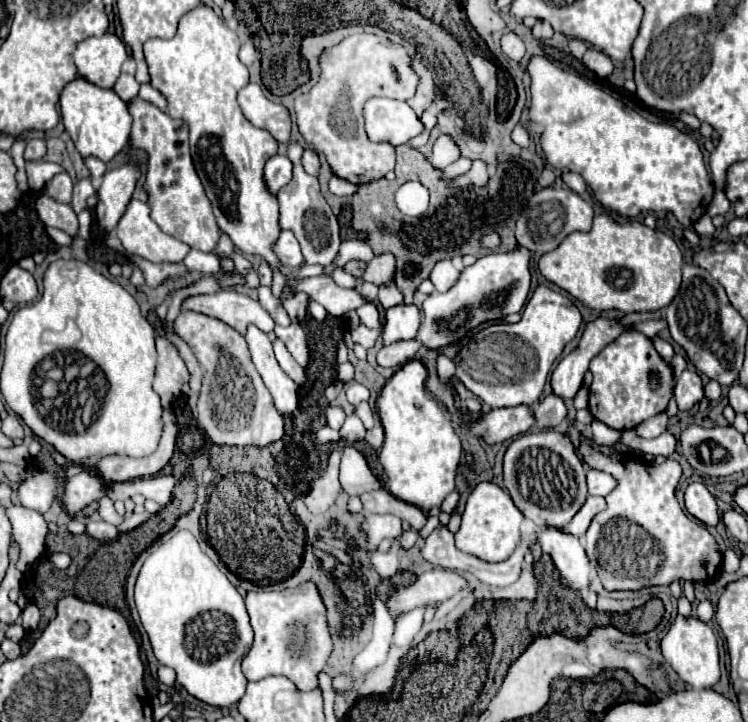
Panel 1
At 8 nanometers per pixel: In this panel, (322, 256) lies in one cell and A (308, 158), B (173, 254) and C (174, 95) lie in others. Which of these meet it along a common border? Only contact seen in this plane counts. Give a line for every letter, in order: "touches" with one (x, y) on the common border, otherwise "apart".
A: touches (303, 166)
B: apart
C: touches (278, 211)

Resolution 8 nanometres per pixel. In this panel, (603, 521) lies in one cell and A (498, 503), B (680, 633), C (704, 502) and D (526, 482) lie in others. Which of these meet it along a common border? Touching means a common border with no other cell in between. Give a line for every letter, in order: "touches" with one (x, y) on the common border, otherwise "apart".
A: apart
B: apart
C: touches (699, 521)
D: touches (581, 460)

